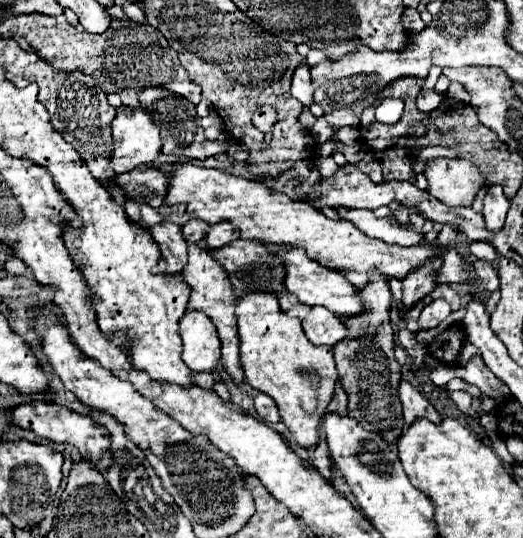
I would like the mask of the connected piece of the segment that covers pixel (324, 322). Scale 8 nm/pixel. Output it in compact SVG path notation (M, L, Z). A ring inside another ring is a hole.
M311 308L309 316L303 320L303 330L313 344L341 342L347 336L343 320L327 308Z

